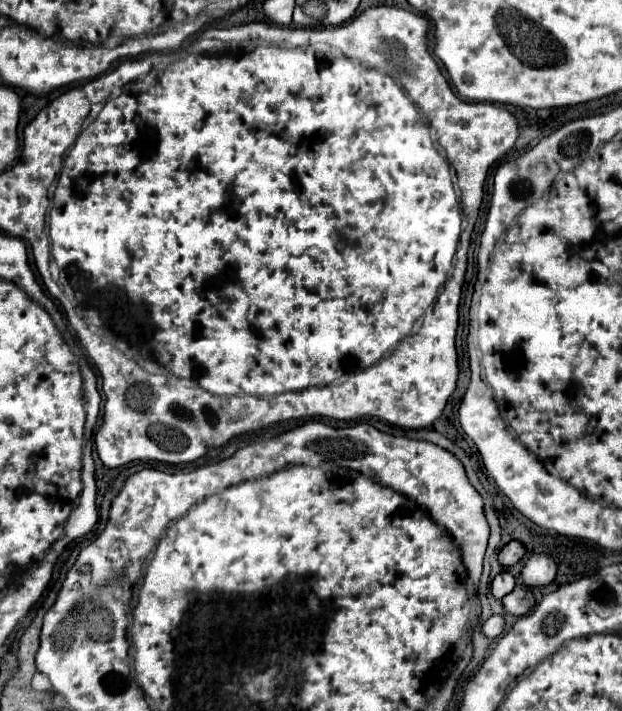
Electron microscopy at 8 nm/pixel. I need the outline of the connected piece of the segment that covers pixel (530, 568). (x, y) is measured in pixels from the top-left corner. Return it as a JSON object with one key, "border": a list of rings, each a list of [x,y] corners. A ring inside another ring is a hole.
{"border":[[[533,554],[525,562],[521,578],[523,578],[525,586],[533,588],[533,586],[549,584],[555,578],[555,574],[557,574],[557,564],[555,564],[555,560],[551,556],[547,556],[547,554]]]}

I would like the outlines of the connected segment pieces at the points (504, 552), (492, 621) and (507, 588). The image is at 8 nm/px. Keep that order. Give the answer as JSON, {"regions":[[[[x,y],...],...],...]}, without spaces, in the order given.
{"regions":[[[[511,540],[509,544],[505,544],[501,548],[501,552],[499,552],[499,564],[505,566],[505,568],[513,566],[515,562],[519,562],[523,558],[523,554],[525,554],[525,546],[521,542],[517,542],[517,540]]],[[[493,614],[493,616],[483,624],[483,632],[485,632],[485,636],[489,636],[491,640],[495,640],[495,638],[503,632],[503,628],[505,628],[505,620],[503,620],[503,616],[499,616],[499,614]]],[[[503,570],[501,574],[497,574],[497,576],[493,578],[493,582],[491,582],[491,592],[493,592],[495,598],[503,598],[505,594],[509,594],[509,592],[513,590],[513,586],[515,586],[513,574],[507,572],[507,570]]]]}

